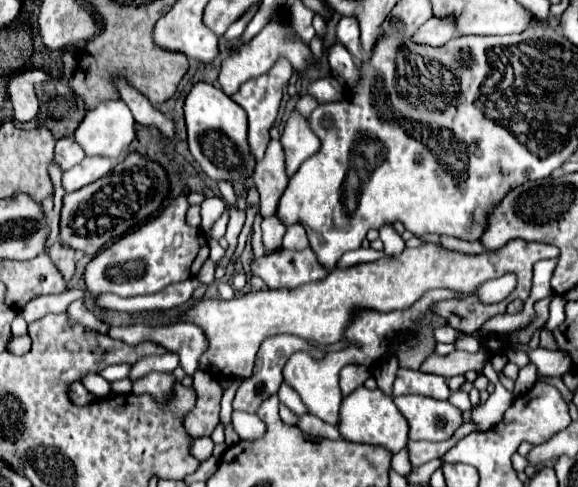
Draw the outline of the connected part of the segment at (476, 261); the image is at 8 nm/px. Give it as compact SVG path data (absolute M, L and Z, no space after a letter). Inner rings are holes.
M512 240L508 242L504 248L500 250L486 250L482 254L462 254L456 250L446 250L442 244L432 244L426 242L418 248L404 248L400 256L382 256L376 262L366 262L366 264L356 264L350 268L334 268L324 280L318 282L308 282L304 286L298 288L280 288L280 290L258 290L258 292L248 292L240 298L232 298L232 300L200 300L196 302L192 308L188 308L186 312L180 314L180 322L190 322L196 324L204 330L204 336L208 340L208 348L206 352L200 356L200 370L204 372L212 372L212 374L220 374L220 376L236 376L236 378L248 378L252 374L252 366L254 366L254 358L258 352L260 342L266 336L276 336L276 334L292 334L292 336L300 336L300 338L312 338L320 344L334 344L340 342L344 336L344 330L348 328L350 320L352 320L352 312L356 308L374 308L378 312L390 312L390 310L406 310L410 308L426 290L432 288L448 288L452 292L460 292L464 294L462 300L452 298L446 302L440 302L436 306L436 314L444 316L452 328L464 332L464 334L472 334L476 330L480 330L492 316L496 314L504 314L506 306L520 298L526 300L530 296L530 288L532 288L532 266L538 260L544 258L556 258L558 256L558 248L552 244L542 244L542 242L526 242L526 240ZM506 272L514 272L518 276L518 286L516 290L498 304L482 304L476 298L476 290L482 282L498 278ZM464 306L472 306L472 318L464 318L466 312Z

